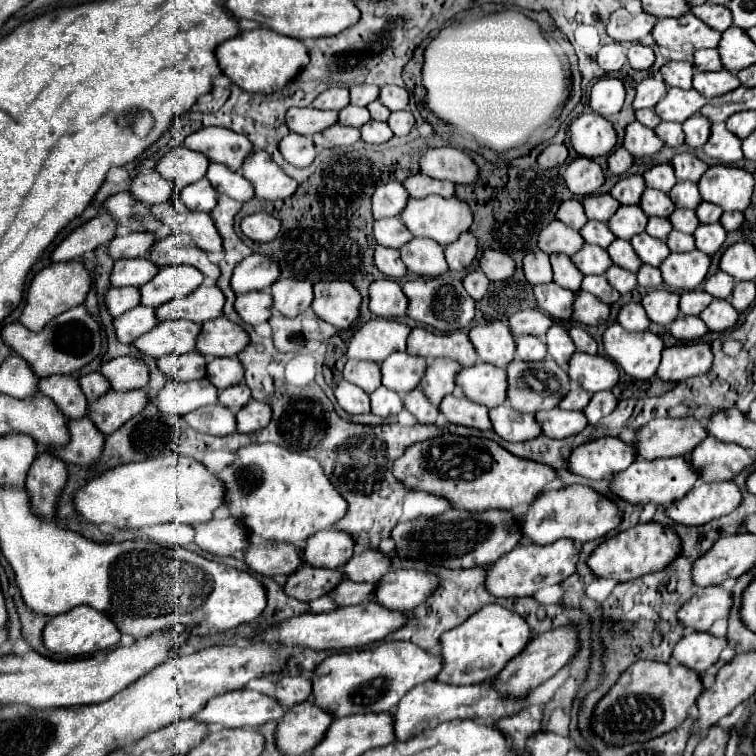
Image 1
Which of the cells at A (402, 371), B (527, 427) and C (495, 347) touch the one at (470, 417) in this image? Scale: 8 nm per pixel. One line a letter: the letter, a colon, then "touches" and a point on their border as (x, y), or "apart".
A: apart
B: touches (489, 419)
C: apart

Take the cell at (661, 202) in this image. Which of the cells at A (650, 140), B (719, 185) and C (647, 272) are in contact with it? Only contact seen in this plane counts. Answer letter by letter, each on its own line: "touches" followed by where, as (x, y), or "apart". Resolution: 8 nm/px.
A: apart
B: apart
C: apart

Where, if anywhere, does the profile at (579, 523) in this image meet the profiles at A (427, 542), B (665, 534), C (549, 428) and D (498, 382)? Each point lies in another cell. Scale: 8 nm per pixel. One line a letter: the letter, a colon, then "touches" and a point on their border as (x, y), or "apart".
A: touches (518, 527)
B: touches (606, 536)
C: apart
D: apart

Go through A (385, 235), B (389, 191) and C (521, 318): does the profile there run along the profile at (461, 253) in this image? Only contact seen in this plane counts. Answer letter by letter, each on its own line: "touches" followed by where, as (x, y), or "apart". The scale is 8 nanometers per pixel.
A: apart
B: apart
C: apart

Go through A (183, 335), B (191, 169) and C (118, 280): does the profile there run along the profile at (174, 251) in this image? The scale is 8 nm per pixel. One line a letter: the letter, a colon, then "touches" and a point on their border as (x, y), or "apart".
A: apart
B: apart
C: touches (152, 262)

